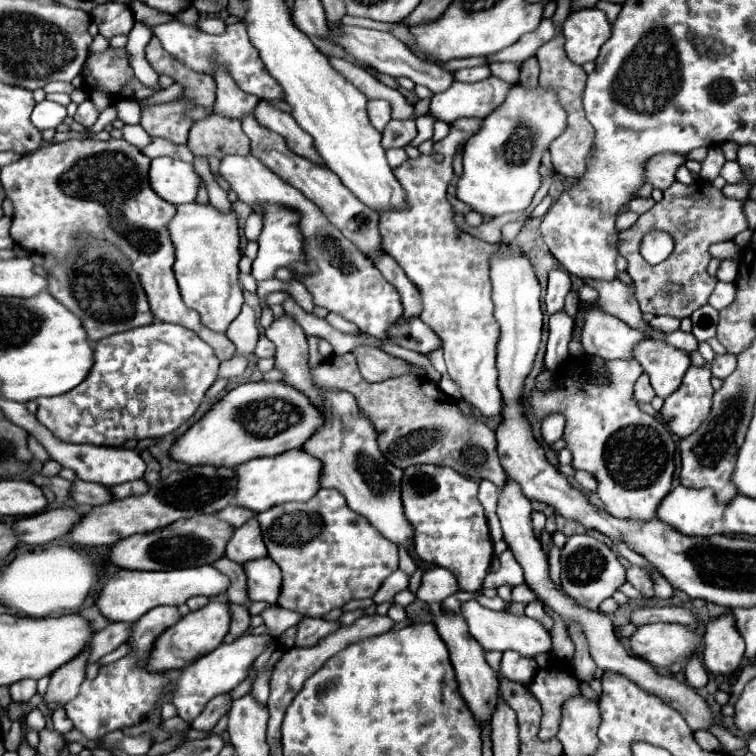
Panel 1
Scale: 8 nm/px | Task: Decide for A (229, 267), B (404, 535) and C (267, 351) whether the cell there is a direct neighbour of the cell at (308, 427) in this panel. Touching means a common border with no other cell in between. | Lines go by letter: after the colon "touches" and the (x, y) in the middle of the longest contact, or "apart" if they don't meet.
A: apart
B: touches (314, 433)
C: apart

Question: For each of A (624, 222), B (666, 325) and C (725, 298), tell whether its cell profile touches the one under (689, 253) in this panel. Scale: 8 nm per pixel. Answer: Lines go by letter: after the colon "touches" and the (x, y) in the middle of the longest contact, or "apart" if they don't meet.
A: touches (632, 226)
B: touches (668, 315)
C: touches (711, 291)

